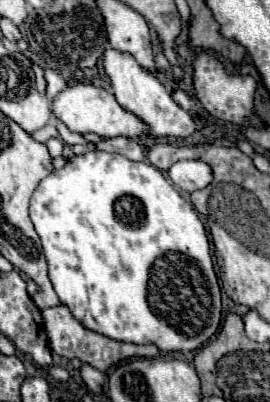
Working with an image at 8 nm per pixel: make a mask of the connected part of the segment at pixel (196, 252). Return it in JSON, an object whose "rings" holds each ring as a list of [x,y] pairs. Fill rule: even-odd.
{"rings":[[[97,149],[87,151],[83,155],[75,155],[65,163],[65,167],[51,171],[37,185],[37,189],[31,197],[29,215],[35,225],[37,235],[41,237],[43,253],[45,253],[47,267],[49,267],[49,279],[53,283],[57,297],[61,299],[63,305],[69,307],[69,311],[73,311],[73,317],[79,323],[85,323],[85,327],[89,327],[91,331],[109,335],[109,339],[117,339],[117,341],[125,341],[125,343],[137,343],[137,345],[153,343],[161,351],[183,351],[185,353],[185,351],[195,351],[197,347],[201,347],[219,329],[219,325],[221,325],[221,291],[219,291],[217,275],[213,271],[213,261],[211,261],[209,239],[205,235],[205,227],[199,221],[193,205],[189,201],[185,201],[177,193],[177,189],[163,177],[163,173],[157,167],[153,167],[151,163],[145,163],[145,161],[137,163],[119,153],[107,153],[107,151],[97,151]]]}

